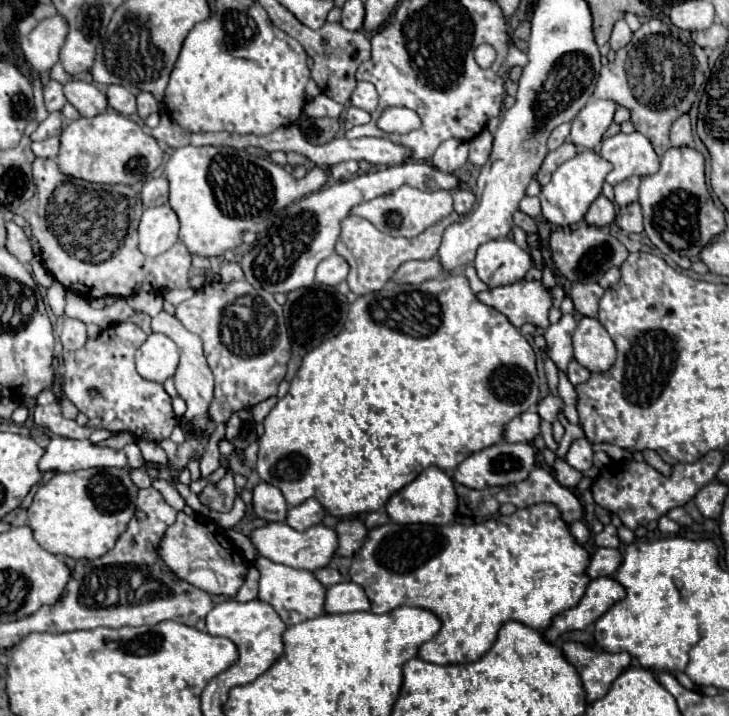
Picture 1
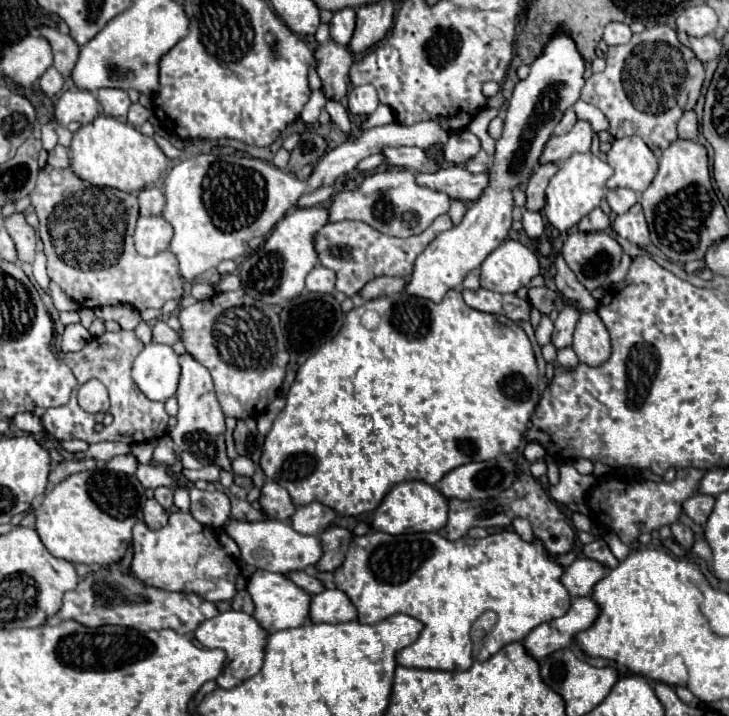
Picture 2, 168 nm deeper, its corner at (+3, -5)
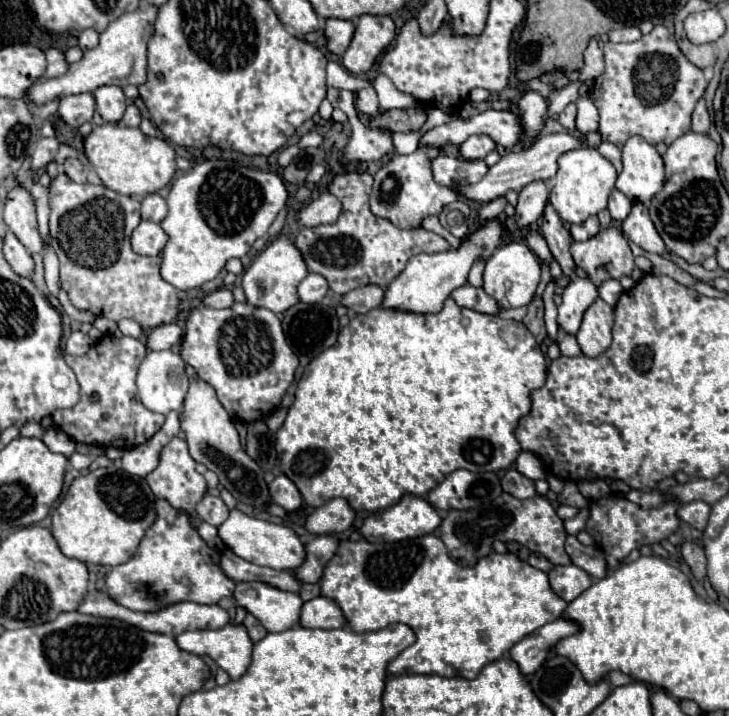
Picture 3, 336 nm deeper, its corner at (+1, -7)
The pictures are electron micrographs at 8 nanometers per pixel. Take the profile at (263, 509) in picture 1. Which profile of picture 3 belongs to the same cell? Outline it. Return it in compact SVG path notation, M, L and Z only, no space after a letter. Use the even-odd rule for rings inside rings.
M278 475L278 477L268 485L268 491L270 491L272 503L284 507L288 513L292 513L292 511L296 511L296 509L302 507L300 491L296 489L296 485L294 485L286 475Z

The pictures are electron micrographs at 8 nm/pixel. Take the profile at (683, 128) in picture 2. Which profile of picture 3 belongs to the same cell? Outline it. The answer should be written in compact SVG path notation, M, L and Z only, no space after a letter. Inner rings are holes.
M700 99L696 109L694 109L694 113L692 113L692 127L690 127L690 131L694 131L694 133L706 133L708 127L710 127L710 117L708 117L704 99Z

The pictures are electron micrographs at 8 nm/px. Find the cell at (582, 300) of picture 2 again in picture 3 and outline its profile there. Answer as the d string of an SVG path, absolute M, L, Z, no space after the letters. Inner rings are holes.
M546 205L546 209L544 209L544 223L542 223L540 231L542 231L544 239L548 241L548 247L554 255L554 259L558 261L558 265L562 267L564 275L572 277L576 271L576 265L568 251L572 237L570 237L570 231L566 229L564 221L556 215L556 211L550 205Z

